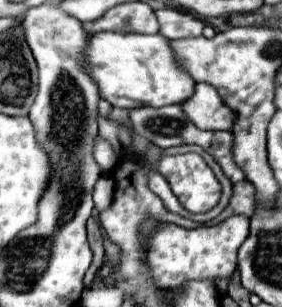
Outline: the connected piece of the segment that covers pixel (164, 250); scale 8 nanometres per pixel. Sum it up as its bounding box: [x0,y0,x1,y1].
[145,215,249,289]

